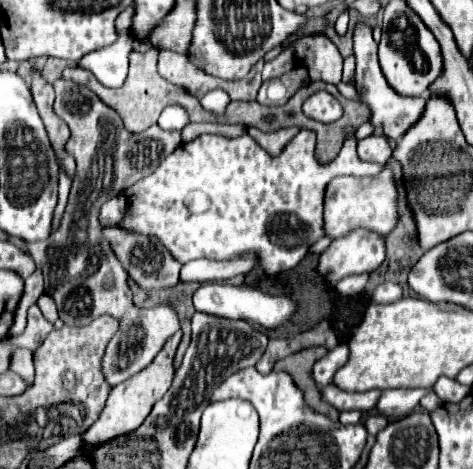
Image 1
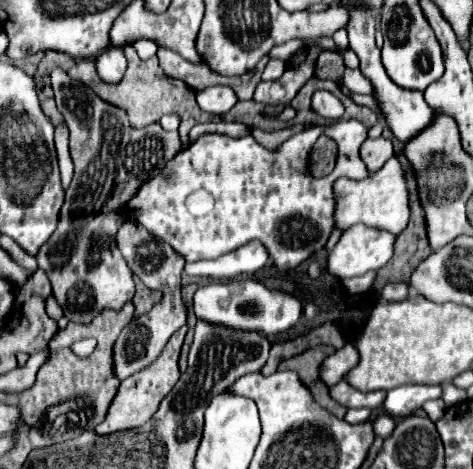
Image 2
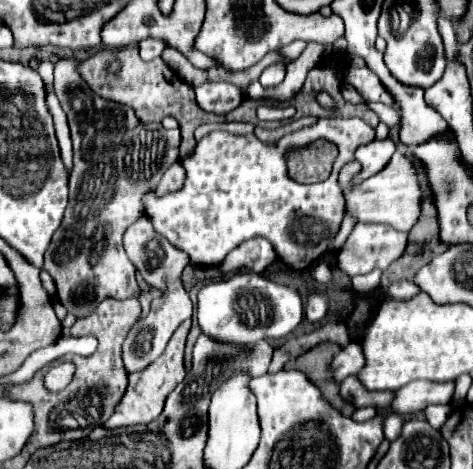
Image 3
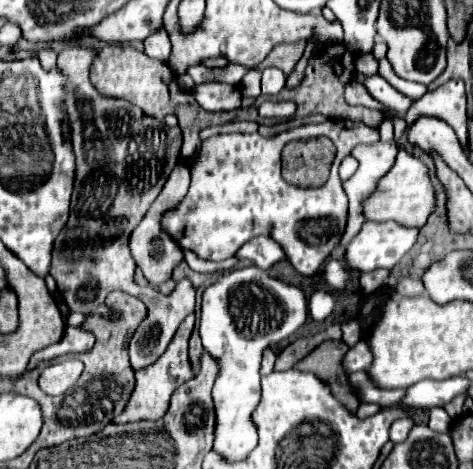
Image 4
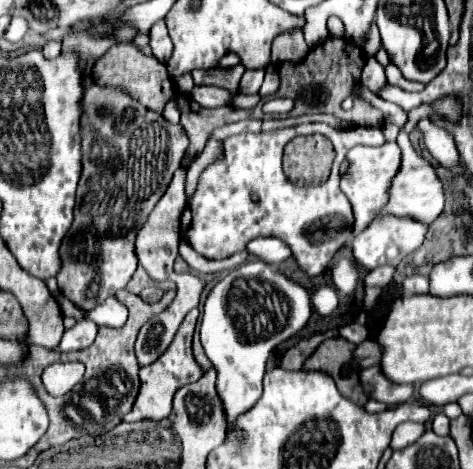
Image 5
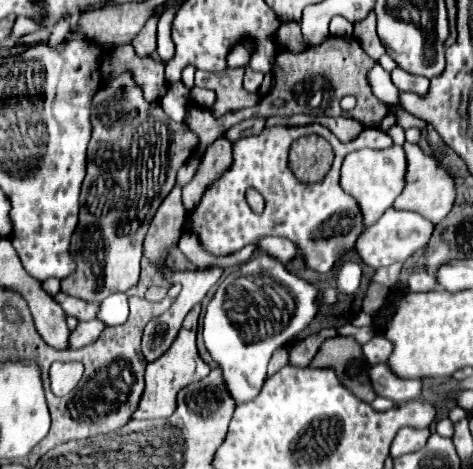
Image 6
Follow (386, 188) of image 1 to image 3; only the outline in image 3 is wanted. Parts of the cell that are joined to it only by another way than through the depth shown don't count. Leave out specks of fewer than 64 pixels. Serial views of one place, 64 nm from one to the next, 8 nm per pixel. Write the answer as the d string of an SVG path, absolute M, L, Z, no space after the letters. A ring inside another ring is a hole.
M394 152L392 160L388 162L388 168L384 168L382 172L374 174L372 178L364 180L358 186L350 184L354 172L356 172L356 164L348 164L342 168L338 178L346 198L346 214L356 218L358 222L390 224L394 230L408 232L420 216L420 198L422 198L422 192L418 188L420 174L414 168L414 164L408 158L404 158L400 152Z

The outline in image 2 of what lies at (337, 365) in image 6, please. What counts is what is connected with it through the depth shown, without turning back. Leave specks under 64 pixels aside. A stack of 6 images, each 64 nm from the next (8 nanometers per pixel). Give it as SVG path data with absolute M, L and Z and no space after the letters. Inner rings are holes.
M316 346L316 348L308 348L306 352L292 356L288 360L282 360L278 364L278 370L292 370L300 376L302 384L312 392L312 398L330 414L334 414L336 418L344 418L346 408L336 404L330 396L328 396L328 388L324 386L324 382L320 382L318 378L318 366L322 364L322 360L326 356L330 356L334 352L332 346Z

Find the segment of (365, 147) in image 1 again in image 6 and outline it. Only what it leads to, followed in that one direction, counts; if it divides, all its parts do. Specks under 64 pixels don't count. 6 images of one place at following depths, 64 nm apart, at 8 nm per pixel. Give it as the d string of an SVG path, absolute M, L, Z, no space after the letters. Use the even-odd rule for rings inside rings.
M398 144L390 148L382 148L382 150L362 148L362 150L350 152L344 158L340 186L344 192L348 192L358 202L364 228L372 226L392 206L400 188L404 186L404 174L406 174L406 156L404 156L402 146Z

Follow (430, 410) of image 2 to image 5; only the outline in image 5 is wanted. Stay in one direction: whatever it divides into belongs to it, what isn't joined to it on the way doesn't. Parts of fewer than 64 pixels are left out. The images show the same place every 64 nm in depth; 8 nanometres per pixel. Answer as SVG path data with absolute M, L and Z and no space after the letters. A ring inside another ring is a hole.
M438 412L438 414L434 416L434 420L432 420L432 430L434 430L436 434L442 434L442 436L450 434L450 420L444 416L444 412Z

